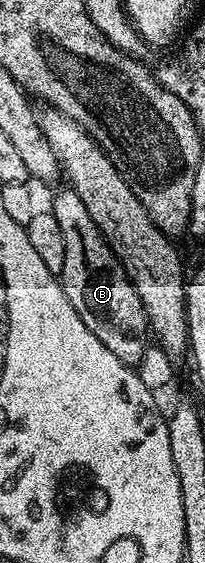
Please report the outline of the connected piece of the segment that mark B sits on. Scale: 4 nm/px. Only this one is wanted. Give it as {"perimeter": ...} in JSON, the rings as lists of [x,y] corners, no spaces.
{"perimeter":[[[64,189],[54,196],[53,206],[51,206],[55,221],[63,231],[65,245],[63,268],[59,275],[63,292],[71,308],[79,312],[79,320],[83,320],[83,324],[87,324],[87,328],[91,328],[91,332],[95,332],[95,336],[99,336],[99,340],[103,340],[103,344],[107,344],[107,348],[111,348],[111,352],[115,352],[115,356],[119,356],[121,362],[127,366],[136,367],[147,349],[147,343],[141,339],[141,333],[146,333],[147,323],[145,309],[139,300],[139,292],[135,292],[133,281],[127,276],[123,264],[117,259],[117,253],[109,247],[107,240],[99,232],[95,220],[91,220],[83,200],[79,200],[79,196],[73,189]]]}

